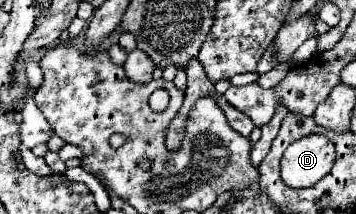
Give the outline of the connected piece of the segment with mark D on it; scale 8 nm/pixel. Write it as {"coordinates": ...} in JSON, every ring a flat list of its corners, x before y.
{"coordinates":[[308,134,292,142,282,156,282,180,290,188,308,188,334,166,336,148,322,134]]}

